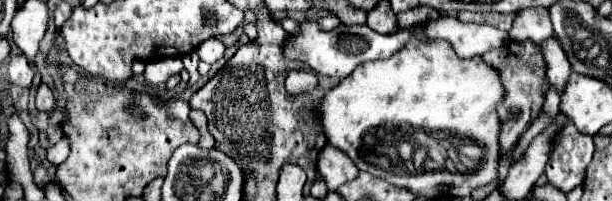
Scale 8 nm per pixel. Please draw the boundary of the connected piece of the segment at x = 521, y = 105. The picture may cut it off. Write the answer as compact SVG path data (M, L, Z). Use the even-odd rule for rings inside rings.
M516 41L508 43L506 47L484 53L482 59L498 71L502 87L506 91L504 101L498 105L498 119L502 119L502 131L498 141L500 141L500 155L504 155L518 143L520 135L530 127L530 123L538 115L540 105L544 103L550 85L546 79L546 63L540 49L534 43L516 43Z

